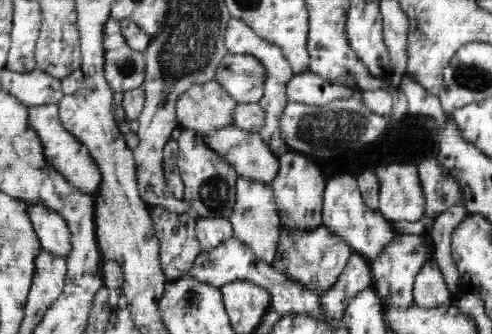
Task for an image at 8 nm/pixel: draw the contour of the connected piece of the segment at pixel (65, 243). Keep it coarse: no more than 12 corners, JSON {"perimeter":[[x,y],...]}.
{"perimeter":[[30,203],[27,214],[41,248],[59,257],[71,249],[60,213]]}

